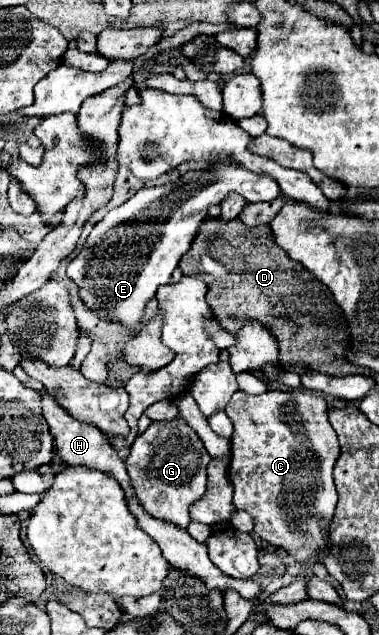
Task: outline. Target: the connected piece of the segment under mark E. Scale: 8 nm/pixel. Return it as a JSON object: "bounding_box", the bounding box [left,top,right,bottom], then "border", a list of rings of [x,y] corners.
{"bounding_box":[66,160,280,332],"border":[[[226,160],[202,172],[188,172],[176,182],[144,188],[126,204],[110,210],[94,224],[80,254],[66,268],[66,276],[78,284],[84,306],[92,308],[100,318],[118,322],[128,332],[138,332],[146,304],[154,298],[160,284],[170,282],[180,258],[190,250],[200,222],[208,218],[208,206],[220,204],[228,192],[244,196],[246,202],[274,200],[280,196],[274,178],[252,174]]]}

